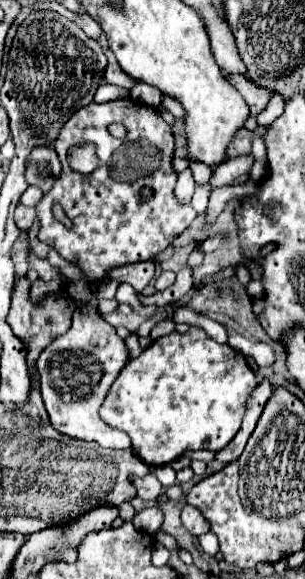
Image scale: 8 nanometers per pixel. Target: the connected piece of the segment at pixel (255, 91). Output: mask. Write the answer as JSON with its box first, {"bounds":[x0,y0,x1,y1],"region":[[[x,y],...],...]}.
{"bounds":[229,77,273,117],"region":[[[229,77],[229,81],[233,83],[233,87],[243,95],[243,99],[247,101],[249,105],[249,111],[251,111],[251,117],[257,117],[265,107],[267,103],[271,101],[271,95],[273,91],[267,89],[267,87],[259,87],[255,85],[253,81],[247,81],[245,77]]]}

